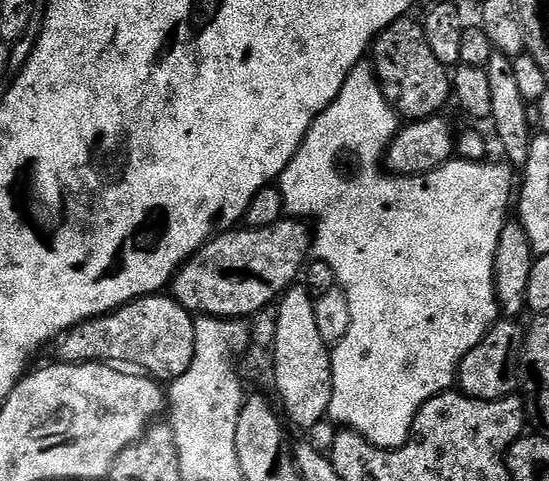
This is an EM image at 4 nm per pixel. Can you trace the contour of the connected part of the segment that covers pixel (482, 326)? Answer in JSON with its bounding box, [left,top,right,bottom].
[300,58,512,448]

